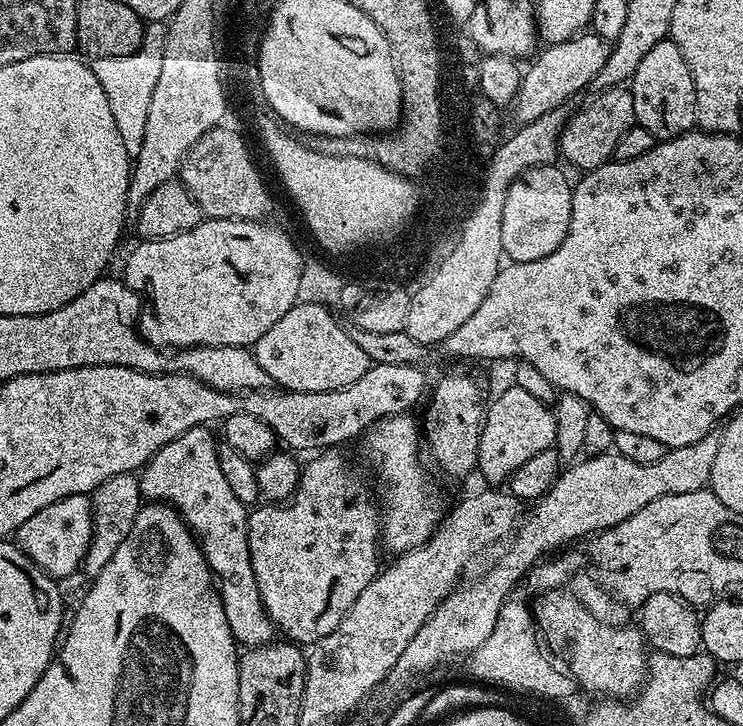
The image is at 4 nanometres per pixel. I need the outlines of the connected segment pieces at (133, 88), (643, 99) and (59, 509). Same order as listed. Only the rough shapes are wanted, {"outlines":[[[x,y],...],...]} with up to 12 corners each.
{"outlines":[[[145,23],[142,46],[95,58],[129,158],[142,150],[168,25]],[[658,42],[630,81],[639,127],[657,141],[696,128],[682,50]],[[88,496],[50,502],[14,543],[53,578],[81,571]]]}

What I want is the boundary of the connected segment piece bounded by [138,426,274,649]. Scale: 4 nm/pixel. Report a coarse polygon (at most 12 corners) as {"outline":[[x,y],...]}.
{"outline":[[191,428],[139,469],[196,537],[245,649],[273,643],[250,562],[249,509]]}

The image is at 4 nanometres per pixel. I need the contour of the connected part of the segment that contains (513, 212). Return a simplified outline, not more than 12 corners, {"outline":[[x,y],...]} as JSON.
{"outline":[[560,166],[526,170],[502,206],[509,261],[562,246],[572,189]]}

